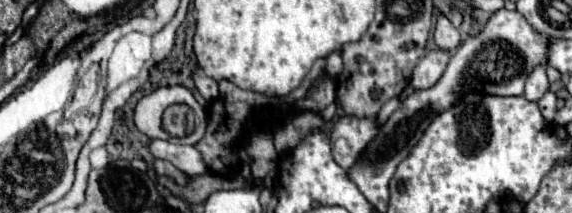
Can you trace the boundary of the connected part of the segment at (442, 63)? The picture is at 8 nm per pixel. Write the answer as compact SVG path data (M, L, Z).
M433 49L429 51L419 63L417 67L413 69L413 81L411 85L415 89L427 89L427 87L433 87L439 77L443 75L447 63L449 63L449 53L443 51L443 49Z

